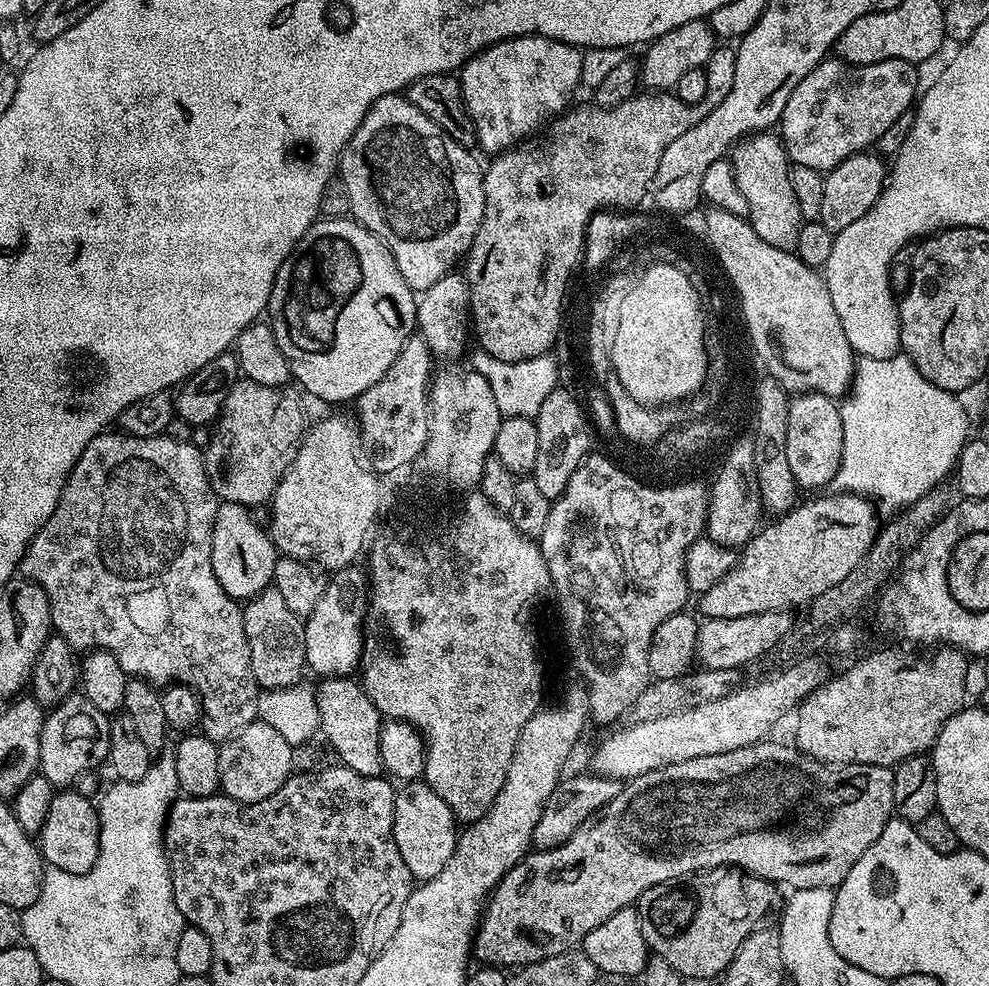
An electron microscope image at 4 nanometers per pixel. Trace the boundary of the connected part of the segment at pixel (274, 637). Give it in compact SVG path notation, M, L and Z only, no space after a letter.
M269 586L247 601L242 608L244 614L244 629L246 630L246 642L250 646L250 666L252 677L257 685L264 690L288 688L291 684L301 683L303 672L306 672L308 659L306 658L306 638L304 637L304 620L286 606L282 594L278 594L275 586Z

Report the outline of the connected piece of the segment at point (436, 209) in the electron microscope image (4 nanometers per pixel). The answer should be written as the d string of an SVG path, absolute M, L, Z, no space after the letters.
M391 92L375 100L370 106L370 110L366 110L363 122L358 126L356 133L350 137L348 145L344 147L344 152L340 155L338 176L344 181L346 194L350 194L351 215L356 223L361 224L363 228L370 229L390 250L390 254L398 266L398 274L402 274L402 278L406 278L406 286L410 286L413 293L422 293L430 286L434 286L434 282L438 282L438 278L449 275L455 269L452 267L456 263L459 265L467 257L474 238L482 226L484 174L481 165L476 165L475 158L468 152L471 151L465 145L454 142L454 138L450 138L450 134L446 134L442 130L442 126L430 122L430 118L426 118L426 114L422 114L422 110L418 110L418 106L414 106L408 101L407 95Z

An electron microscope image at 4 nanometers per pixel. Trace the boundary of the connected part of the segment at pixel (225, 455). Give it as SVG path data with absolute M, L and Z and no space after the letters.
M243 378L237 380L236 385L228 391L226 402L220 407L220 414L211 429L212 437L209 438L208 445L203 445L202 448L208 481L223 503L253 506L252 504L260 504L263 500L264 503L271 501L272 491L294 462L304 440L304 404L299 395L301 396L301 393L292 386L258 386L258 382L250 382Z

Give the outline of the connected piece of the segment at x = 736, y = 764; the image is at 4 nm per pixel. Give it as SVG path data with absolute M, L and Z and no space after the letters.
M765 738L758 744L742 746L738 750L726 750L722 754L710 754L702 758L690 758L686 762L662 766L658 770L650 770L646 774L627 781L621 787L620 793L590 818L586 818L586 822L582 822L582 826L578 826L578 830L574 830L574 834L570 834L570 838L566 838L562 846L529 851L523 860L519 860L497 882L482 909L474 937L475 959L480 959L479 963L484 966L499 966L504 970L512 970L517 966L533 964L535 960L545 960L554 954L575 949L583 945L586 934L590 934L590 930L602 926L602 922L606 922L610 914L618 914L618 910L633 907L646 890L659 884L679 881L697 872L707 872L709 868L735 866L744 869L750 876L760 876L780 886L788 884L789 889L830 888L835 890L839 888L846 874L850 874L850 866L854 866L854 862L858 862L858 858L862 858L862 854L866 854L870 846L874 846L878 834L882 834L888 821L893 819L894 771L886 764L841 764L839 766L824 764L821 760L805 756L791 743L788 744L775 744L772 738Z

